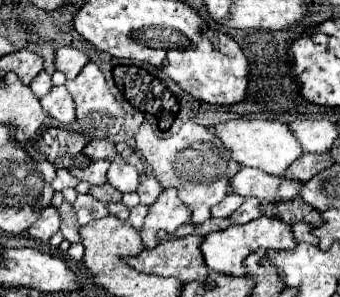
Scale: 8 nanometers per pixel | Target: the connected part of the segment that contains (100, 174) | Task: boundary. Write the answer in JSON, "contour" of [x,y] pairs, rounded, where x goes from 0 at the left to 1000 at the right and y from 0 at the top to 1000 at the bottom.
{"contour":[[[279,542],[279,549],[262,549],[256,562],[209,562],[203,576],[232,609],[256,609],[268,623],[303,623],[315,616],[315,569],[321,569],[321,542]]]}

